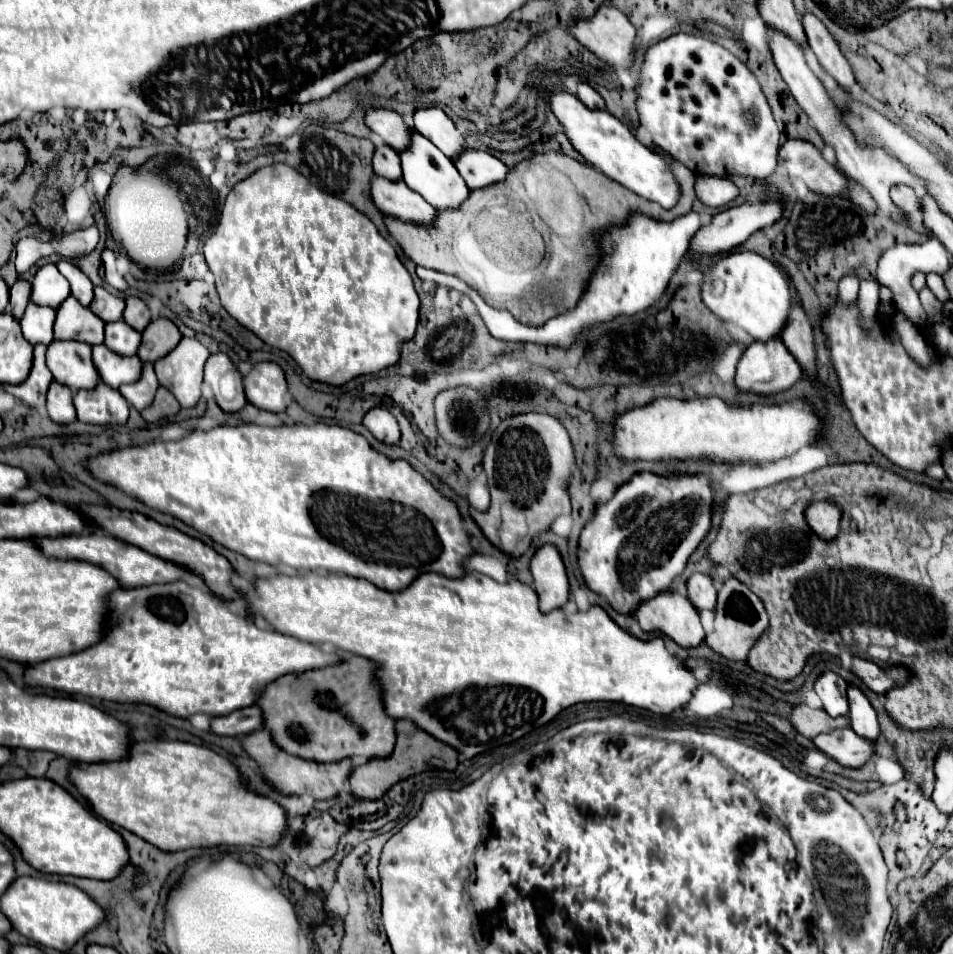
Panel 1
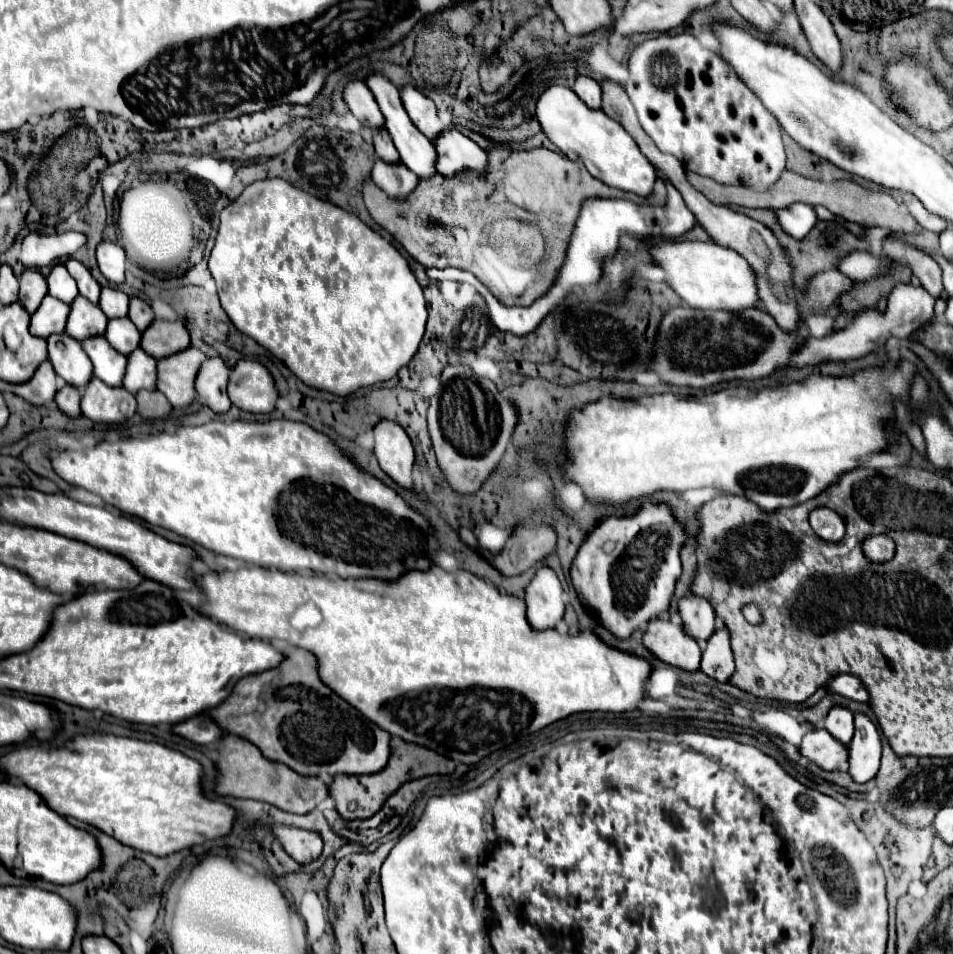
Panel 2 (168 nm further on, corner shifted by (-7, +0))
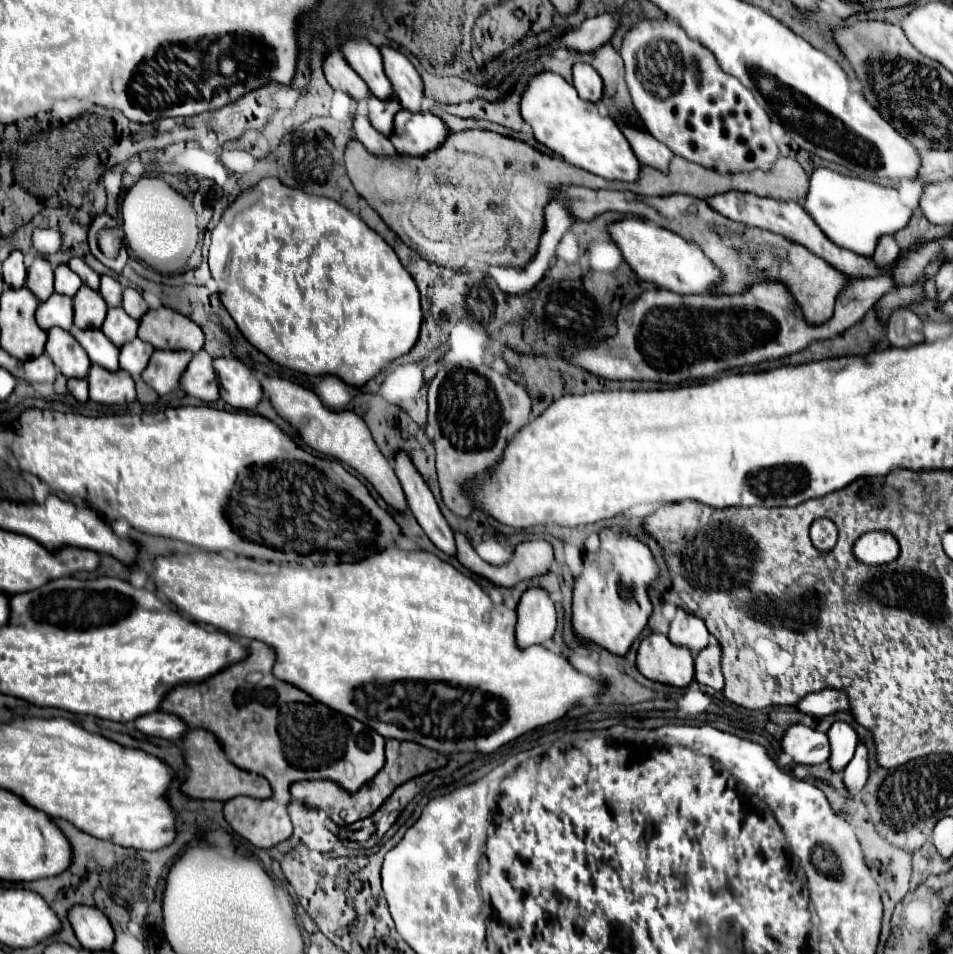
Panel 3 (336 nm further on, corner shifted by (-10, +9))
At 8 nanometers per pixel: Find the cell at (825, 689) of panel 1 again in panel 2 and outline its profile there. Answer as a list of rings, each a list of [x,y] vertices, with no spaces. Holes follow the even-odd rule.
[[[841,705],[831,707],[825,719],[825,729],[831,731],[831,735],[835,735],[835,739],[839,739],[841,743],[851,743],[853,713]]]

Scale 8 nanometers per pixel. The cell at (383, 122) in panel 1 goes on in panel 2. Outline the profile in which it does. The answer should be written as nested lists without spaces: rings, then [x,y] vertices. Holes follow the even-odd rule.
[[[351,81],[345,87],[345,103],[349,105],[349,111],[369,129],[379,131],[385,129],[385,117],[371,93],[371,89],[363,81]]]

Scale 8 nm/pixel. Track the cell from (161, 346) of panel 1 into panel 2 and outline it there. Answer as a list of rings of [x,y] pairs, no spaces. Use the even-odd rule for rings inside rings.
[[[155,319],[141,337],[141,349],[149,355],[173,355],[189,345],[189,331],[181,321]]]

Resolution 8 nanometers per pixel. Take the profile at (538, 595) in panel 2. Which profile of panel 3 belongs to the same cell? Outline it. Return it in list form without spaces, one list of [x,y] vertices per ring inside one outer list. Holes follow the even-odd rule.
[[[528,590],[516,608],[516,644],[518,648],[544,644],[556,630],[556,610],[546,590]]]

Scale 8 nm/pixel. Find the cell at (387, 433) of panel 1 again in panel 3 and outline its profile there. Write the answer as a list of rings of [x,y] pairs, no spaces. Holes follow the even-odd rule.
[[[404,452],[396,454],[394,470],[404,488],[408,506],[410,506],[412,514],[416,516],[418,524],[422,526],[422,530],[426,532],[426,536],[432,540],[432,544],[438,550],[442,550],[448,556],[456,556],[454,532],[448,526],[448,522],[444,520],[430,488],[424,484],[422,476],[418,474],[418,470],[414,468],[414,464],[410,462],[410,458]]]

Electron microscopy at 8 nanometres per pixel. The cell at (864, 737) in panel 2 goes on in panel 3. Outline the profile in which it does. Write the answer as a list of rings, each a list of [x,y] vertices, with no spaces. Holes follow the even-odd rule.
[[[858,744],[854,758],[846,766],[846,770],[842,772],[842,782],[844,782],[844,788],[848,792],[848,798],[854,798],[868,780],[868,760],[866,758],[868,758],[866,746]]]

